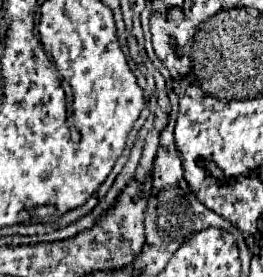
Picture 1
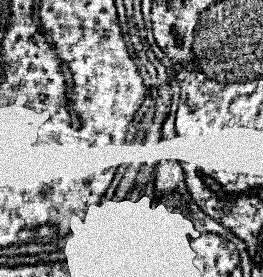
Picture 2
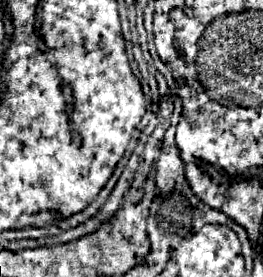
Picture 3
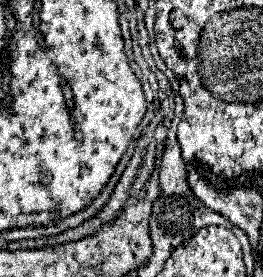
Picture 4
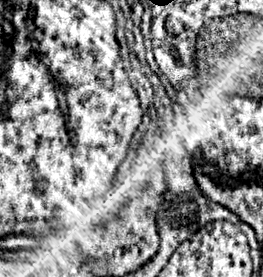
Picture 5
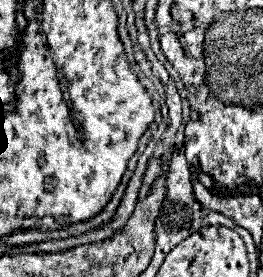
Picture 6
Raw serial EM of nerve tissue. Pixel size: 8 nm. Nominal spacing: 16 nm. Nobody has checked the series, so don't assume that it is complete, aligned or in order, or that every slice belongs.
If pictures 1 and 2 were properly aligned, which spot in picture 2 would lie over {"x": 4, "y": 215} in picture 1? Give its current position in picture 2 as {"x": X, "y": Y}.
{"x": 5, "y": 233}

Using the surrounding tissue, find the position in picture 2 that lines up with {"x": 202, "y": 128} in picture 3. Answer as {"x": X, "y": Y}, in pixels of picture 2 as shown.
{"x": 202, "y": 109}

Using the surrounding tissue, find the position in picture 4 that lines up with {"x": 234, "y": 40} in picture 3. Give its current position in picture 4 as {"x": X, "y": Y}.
{"x": 230, "y": 37}

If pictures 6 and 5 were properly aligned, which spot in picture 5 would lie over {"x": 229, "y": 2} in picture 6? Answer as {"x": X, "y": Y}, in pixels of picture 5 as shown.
{"x": 219, "y": 8}

